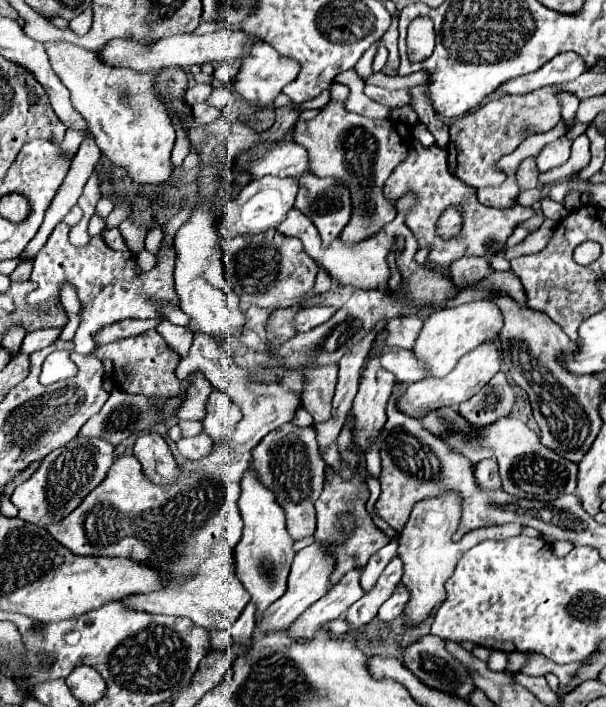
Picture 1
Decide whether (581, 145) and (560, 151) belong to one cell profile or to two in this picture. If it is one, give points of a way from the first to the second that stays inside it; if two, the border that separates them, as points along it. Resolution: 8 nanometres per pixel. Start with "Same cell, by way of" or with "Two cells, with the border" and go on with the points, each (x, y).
Two cells, with the border (539, 173), (545, 173), (549, 170), (552, 170), (553, 168), (564, 165), (571, 156), (571, 142)

